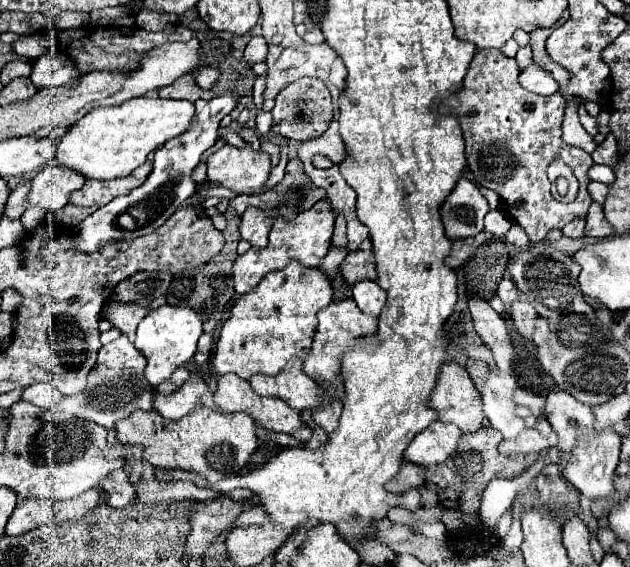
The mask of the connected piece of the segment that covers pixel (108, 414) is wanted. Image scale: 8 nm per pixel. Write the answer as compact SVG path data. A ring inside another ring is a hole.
M121 335L119 339L107 343L99 349L95 367L91 369L91 373L87 377L87 389L83 393L63 397L57 405L57 409L67 411L67 413L87 419L87 421L95 421L95 423L103 425L105 429L113 429L119 419L127 417L135 409L143 409L143 411L153 409L155 391L153 391L151 383L145 379L143 369L145 369L145 357L133 347L133 343L125 335Z

